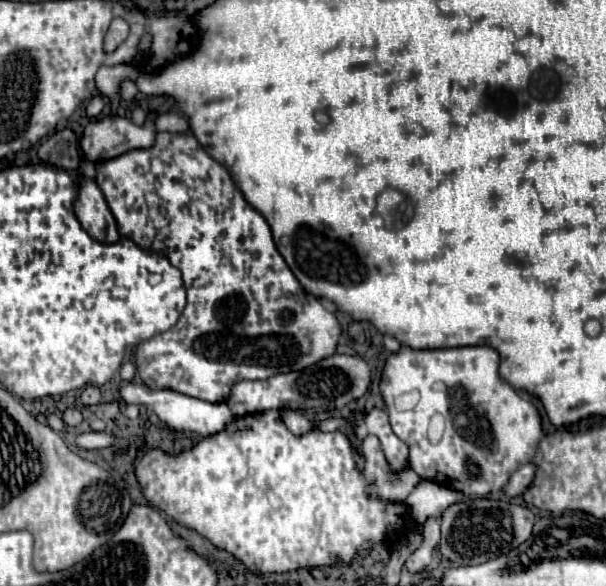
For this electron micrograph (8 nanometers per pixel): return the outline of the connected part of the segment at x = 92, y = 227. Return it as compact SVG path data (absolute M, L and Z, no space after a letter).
M77 179L77 183L81 189L75 203L75 213L81 221L81 227L99 243L117 243L117 221L107 207L107 201L97 183L93 179Z

